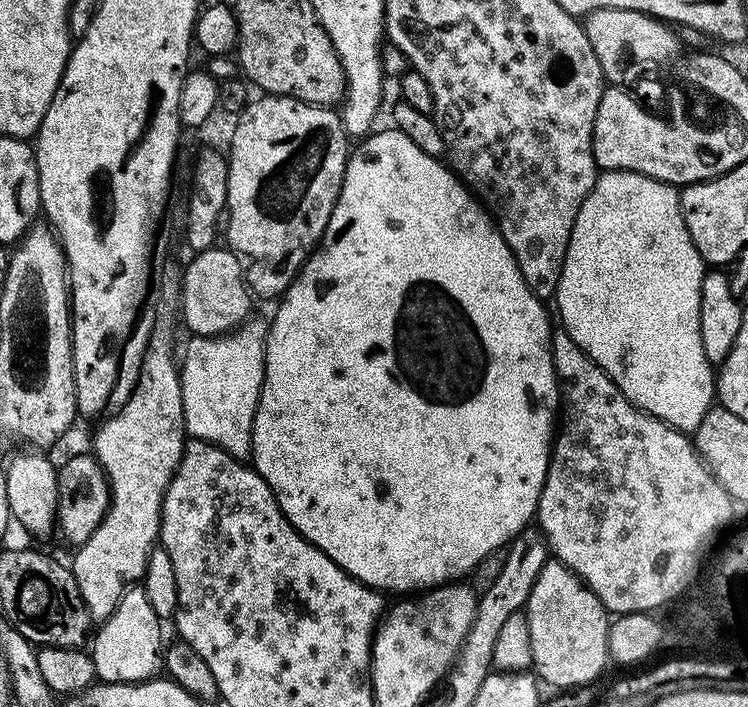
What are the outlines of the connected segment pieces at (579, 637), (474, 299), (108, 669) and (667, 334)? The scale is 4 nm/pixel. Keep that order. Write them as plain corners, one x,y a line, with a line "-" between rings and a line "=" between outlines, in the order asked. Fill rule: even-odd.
549,560
544,564
542,570
538,574
538,578
535,579
534,586
531,587
530,598
524,607
524,613
527,618
527,624
530,626
530,646
531,646
531,658
533,671
536,676
545,684
546,683
556,687
564,688
560,690
574,690
578,687
585,687
591,685
604,670
606,664
610,662
608,654
608,636
609,626
611,624
610,614
605,607
604,603
598,598
596,594
589,591
585,586
584,581
579,576
573,574
563,563
557,560
=
388,126
385,132
376,132
373,136
366,137
357,148
355,145
344,171
340,197
336,200
334,210
330,214
330,222
326,226
324,236
320,239
319,247
305,260
300,271
292,279
292,284
284,291
282,299
277,304
280,305
276,308
276,317
273,318
272,324
270,320
266,328
264,385
260,391
258,410
254,414
250,464
270,486
280,507
280,513
300,531
301,536
305,536
314,547
322,550
322,554
326,554
339,568
346,570
346,574
350,574
366,587
377,589
384,594
389,594
388,592
412,594
417,590
431,590
442,584
459,581
464,578
464,575
467,577
487,555
503,549
518,533
529,527
530,521
536,515
536,507
540,501
542,486
548,473
548,464
552,460
554,429
558,424
560,388
552,361
554,328
553,325
548,325
548,312
544,309
547,308
545,301
533,294
530,286
526,286
520,268
516,264
516,255
508,248
493,217
486,211
485,205
457,179
451,167
445,166
430,154
423,153
406,134
400,132
395,126
=
129,587
118,606
114,606
114,614
102,621
91,637
90,655
96,680
106,684
140,684
153,679
162,668
160,624
162,617
154,614
154,606
150,606
143,587
=
607,170
601,171
596,178
596,184
592,188
592,192
582,202
582,206
578,210
578,218
574,222
572,227
572,233
570,234
570,242
568,243
568,249
566,250
566,258
564,259
564,265
562,266
562,278
558,282
556,287
556,294
554,297
554,305
560,311
560,320
562,323
563,331
570,334
570,338
574,338
574,342
578,342
578,346
582,346
582,350
586,350
586,354
590,354
590,358
598,366
602,366
602,370
605,374
610,376
616,384
616,390
619,395
624,396
630,401
631,404
636,405
637,408
641,408
643,412
648,412
654,418
658,418
663,424
668,424
671,428
677,428
679,432
685,434
695,433
699,424
704,418
710,408
714,404
714,366
706,358
706,350
702,350
702,334
700,333
700,292
706,287
706,280
704,280
704,271
706,271
706,265
704,259
698,254
698,250
694,246
694,242
690,238
690,230
686,230
686,222
682,218
682,206
680,205
680,193
673,185
664,184
661,180
655,180
649,176
643,176
637,172
609,172

